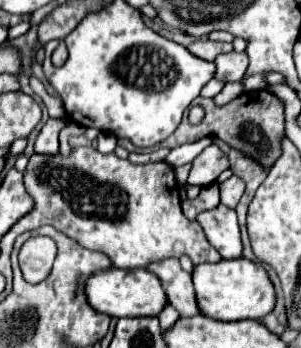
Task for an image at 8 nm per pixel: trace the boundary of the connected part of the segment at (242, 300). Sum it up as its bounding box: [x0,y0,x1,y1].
[192,258,274,322]

